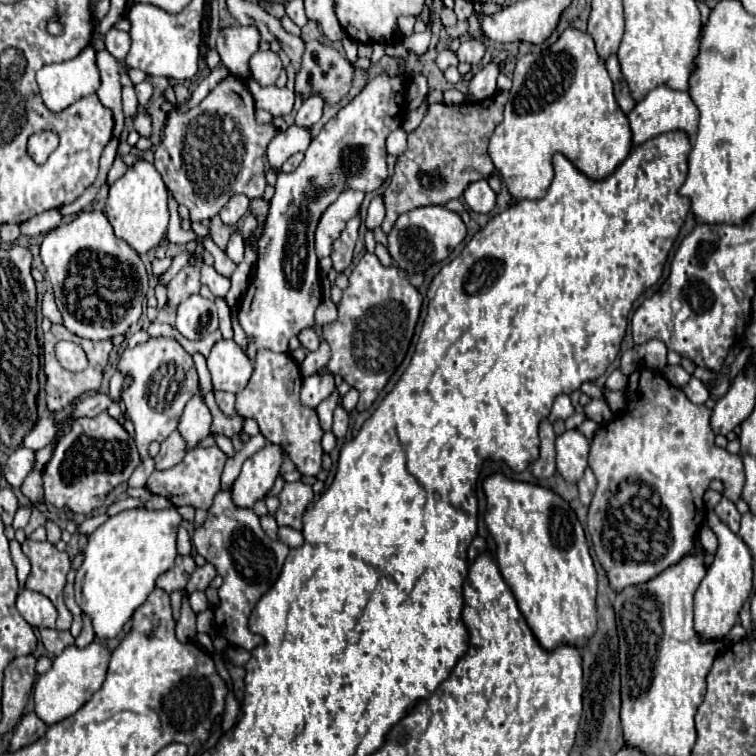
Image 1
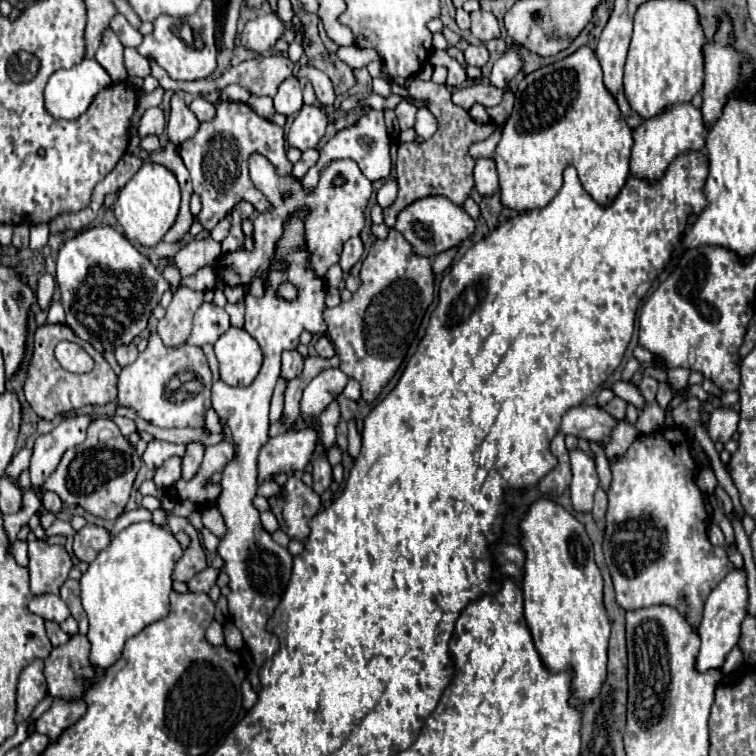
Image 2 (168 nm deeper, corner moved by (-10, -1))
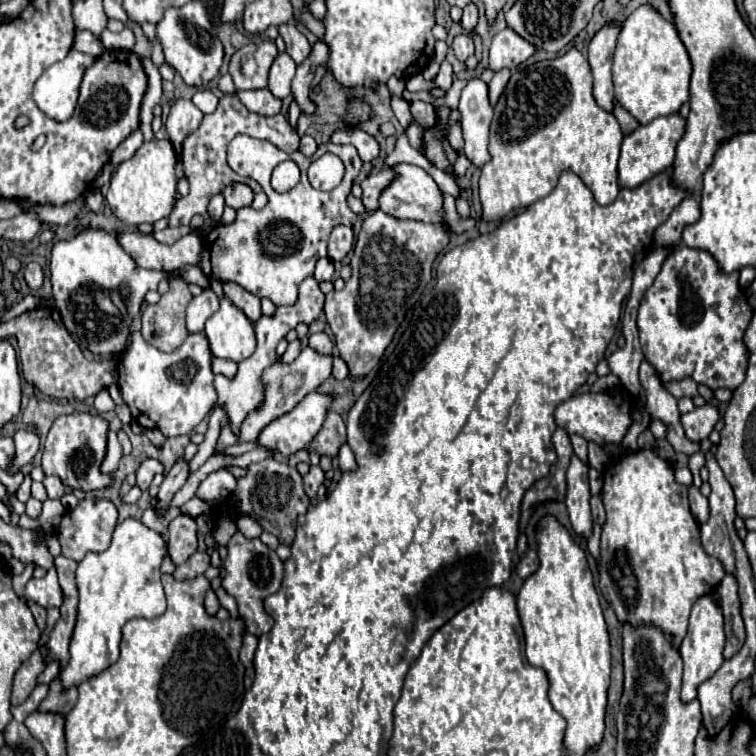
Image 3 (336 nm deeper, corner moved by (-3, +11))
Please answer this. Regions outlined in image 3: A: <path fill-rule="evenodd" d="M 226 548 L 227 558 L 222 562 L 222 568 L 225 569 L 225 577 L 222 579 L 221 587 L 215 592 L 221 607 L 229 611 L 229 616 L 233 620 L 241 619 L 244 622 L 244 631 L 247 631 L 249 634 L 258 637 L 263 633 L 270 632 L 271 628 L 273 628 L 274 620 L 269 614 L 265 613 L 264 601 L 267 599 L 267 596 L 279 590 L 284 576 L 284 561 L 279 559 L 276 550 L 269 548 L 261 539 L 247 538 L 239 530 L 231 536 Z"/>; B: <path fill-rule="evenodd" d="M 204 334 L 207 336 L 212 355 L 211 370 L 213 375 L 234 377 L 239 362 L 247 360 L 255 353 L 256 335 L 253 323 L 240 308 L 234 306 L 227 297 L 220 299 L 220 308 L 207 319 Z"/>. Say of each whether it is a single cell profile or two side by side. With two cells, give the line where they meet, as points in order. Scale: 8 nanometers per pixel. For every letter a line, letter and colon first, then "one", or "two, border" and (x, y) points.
A: two, border (221, 587), (235, 600), (239, 617)
B: two, border (212, 357), (230, 359), (238, 364)

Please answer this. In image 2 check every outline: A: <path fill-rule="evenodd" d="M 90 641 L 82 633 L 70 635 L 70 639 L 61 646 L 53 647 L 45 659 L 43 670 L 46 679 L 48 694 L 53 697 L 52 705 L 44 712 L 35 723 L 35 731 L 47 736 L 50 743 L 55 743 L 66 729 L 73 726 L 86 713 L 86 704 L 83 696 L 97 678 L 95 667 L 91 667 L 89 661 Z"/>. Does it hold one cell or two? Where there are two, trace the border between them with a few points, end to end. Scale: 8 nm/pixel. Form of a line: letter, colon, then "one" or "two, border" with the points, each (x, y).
A: two, border (53, 698), (57, 697), (68, 701), (82, 699)

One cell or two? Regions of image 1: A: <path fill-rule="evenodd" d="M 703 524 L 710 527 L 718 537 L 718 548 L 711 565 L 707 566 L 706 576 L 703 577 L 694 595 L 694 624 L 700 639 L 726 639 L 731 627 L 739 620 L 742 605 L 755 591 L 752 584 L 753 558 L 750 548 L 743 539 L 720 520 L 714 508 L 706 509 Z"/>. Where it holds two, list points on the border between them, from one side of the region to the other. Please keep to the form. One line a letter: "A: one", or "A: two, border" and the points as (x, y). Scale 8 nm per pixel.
A: one

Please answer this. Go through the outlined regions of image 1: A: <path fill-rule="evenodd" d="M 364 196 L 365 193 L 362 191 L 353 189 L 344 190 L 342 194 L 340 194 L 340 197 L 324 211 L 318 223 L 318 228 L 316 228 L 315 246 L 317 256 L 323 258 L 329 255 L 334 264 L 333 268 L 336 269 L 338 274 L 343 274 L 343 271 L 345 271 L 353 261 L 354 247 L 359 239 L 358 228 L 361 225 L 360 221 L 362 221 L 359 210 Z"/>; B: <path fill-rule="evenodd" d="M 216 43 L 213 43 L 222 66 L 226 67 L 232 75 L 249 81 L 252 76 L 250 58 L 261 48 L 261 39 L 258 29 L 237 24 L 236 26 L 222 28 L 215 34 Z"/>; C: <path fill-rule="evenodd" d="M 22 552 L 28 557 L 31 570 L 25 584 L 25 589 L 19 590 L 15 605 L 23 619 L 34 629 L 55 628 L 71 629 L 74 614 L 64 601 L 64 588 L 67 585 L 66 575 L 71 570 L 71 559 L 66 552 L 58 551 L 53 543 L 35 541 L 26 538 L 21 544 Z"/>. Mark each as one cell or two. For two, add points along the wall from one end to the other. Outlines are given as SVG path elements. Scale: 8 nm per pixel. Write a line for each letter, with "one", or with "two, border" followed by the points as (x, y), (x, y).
A: two, border (358, 212), (345, 223), (340, 234), (332, 243), (329, 255)
B: one
C: two, border (25, 588), (41, 592), (51, 602), (57, 615), (55, 627)

